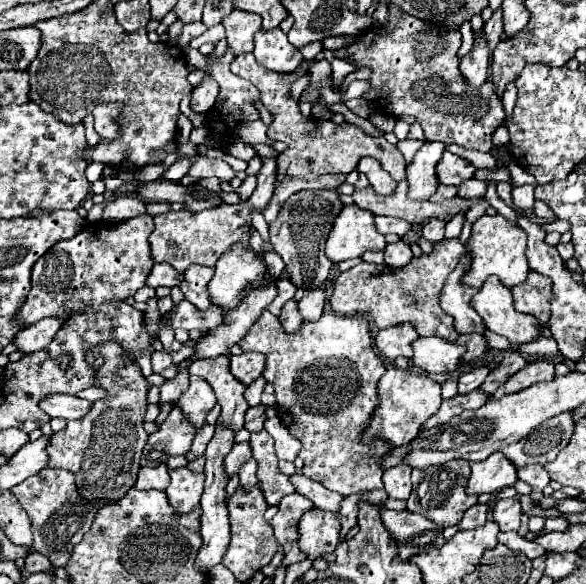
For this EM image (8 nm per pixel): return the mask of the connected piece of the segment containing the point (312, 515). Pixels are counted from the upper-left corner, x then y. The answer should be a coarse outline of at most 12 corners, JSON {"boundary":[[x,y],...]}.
{"boundary":[[304,512],[296,544],[310,560],[334,552],[338,514]]}

